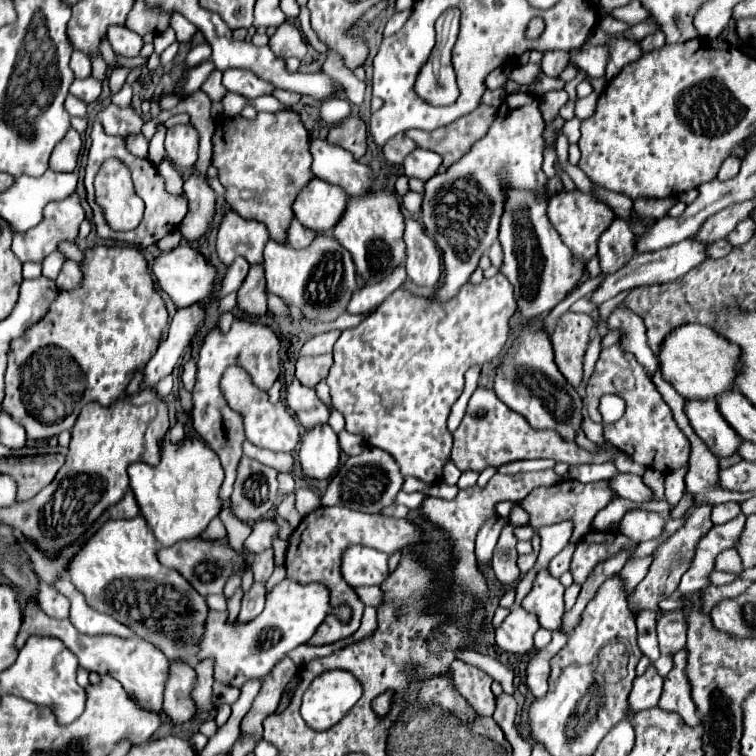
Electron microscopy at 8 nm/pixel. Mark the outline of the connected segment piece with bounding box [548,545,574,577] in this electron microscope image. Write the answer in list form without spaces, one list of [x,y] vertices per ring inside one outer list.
[[[568,545],[564,547],[548,565],[548,571],[554,575],[554,577],[560,577],[562,573],[568,571],[570,567],[570,559],[572,559],[572,553],[574,553],[574,545]]]

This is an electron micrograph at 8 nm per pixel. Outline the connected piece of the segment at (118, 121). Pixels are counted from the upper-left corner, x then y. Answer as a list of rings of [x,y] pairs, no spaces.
[[[110,103],[108,107],[104,107],[98,113],[98,119],[100,119],[104,131],[110,133],[110,135],[126,137],[126,135],[138,133],[142,129],[142,119],[138,117],[138,113],[134,109],[130,109],[130,107],[118,107],[114,103]]]

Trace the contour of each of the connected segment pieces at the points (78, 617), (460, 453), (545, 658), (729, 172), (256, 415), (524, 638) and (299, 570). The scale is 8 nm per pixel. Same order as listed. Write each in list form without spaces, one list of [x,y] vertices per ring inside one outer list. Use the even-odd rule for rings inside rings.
[[[60,577],[54,585],[62,595],[66,595],[72,603],[70,609],[70,623],[74,623],[74,627],[78,629],[78,633],[87,635],[111,634],[116,637],[128,638],[132,635],[132,631],[118,623],[116,619],[112,619],[110,615],[102,615],[98,611],[94,611],[84,599],[82,595],[76,591],[76,587],[70,583],[68,577]]]
[[[478,387],[474,395],[470,397],[466,415],[460,423],[460,427],[452,433],[454,437],[454,447],[452,447],[452,461],[460,471],[472,469],[472,471],[484,471],[488,465],[504,465],[516,459],[554,459],[554,461],[564,461],[568,465],[582,465],[582,463],[604,463],[604,461],[614,461],[620,473],[636,473],[644,475],[644,467],[632,461],[624,453],[612,453],[600,449],[600,453],[588,453],[582,447],[568,443],[560,439],[558,433],[554,431],[536,431],[532,429],[526,419],[514,411],[510,411],[496,395],[492,389]]]
[[[560,629],[552,633],[552,639],[546,647],[540,649],[528,663],[525,684],[536,698],[542,698],[548,691],[550,660],[568,641],[568,635]]]
[[[728,155],[728,159],[722,163],[722,167],[720,167],[720,171],[718,171],[718,179],[720,179],[720,181],[732,179],[732,177],[740,171],[740,165],[742,165],[742,159],[740,159],[740,157]]]
[[[232,366],[226,369],[220,381],[220,388],[226,397],[228,406],[232,410],[238,411],[244,415],[244,427],[246,427],[246,437],[262,449],[270,449],[270,451],[292,451],[298,445],[300,433],[298,433],[298,423],[294,421],[294,417],[290,415],[290,411],[286,409],[286,405],[282,401],[278,403],[270,403],[268,401],[268,393],[266,391],[258,391],[258,387],[252,385],[250,376],[238,366]],[[236,386],[240,387],[240,391],[236,391]],[[233,399],[234,400],[229,400]]]
[[[516,607],[496,629],[496,643],[502,651],[514,653],[514,655],[528,653],[534,647],[532,637],[538,629],[540,625],[536,615],[530,615],[522,607]]]
[[[320,507],[320,509],[312,511],[310,515],[306,515],[288,539],[286,573],[288,573],[288,577],[298,579],[300,583],[312,583],[312,581],[324,583],[330,589],[332,607],[346,605],[352,609],[350,621],[342,621],[340,617],[328,614],[308,644],[328,645],[328,643],[354,635],[356,629],[360,627],[364,603],[358,599],[354,587],[350,587],[342,579],[342,573],[340,573],[340,565],[342,565],[340,559],[342,559],[342,551],[346,547],[350,547],[354,543],[362,543],[366,547],[372,547],[372,549],[378,549],[384,553],[394,553],[394,547],[406,551],[410,547],[416,547],[422,541],[424,541],[424,537],[420,533],[420,529],[406,519],[392,519],[392,517],[384,517],[384,515],[366,515],[366,513],[346,509],[346,507]]]

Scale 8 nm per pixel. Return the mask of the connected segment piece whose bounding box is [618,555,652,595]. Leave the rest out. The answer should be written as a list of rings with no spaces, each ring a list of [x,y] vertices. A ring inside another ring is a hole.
[[[650,555],[650,557],[644,557],[644,559],[628,561],[628,563],[622,567],[622,571],[620,571],[618,575],[620,575],[620,579],[624,581],[624,589],[626,589],[628,595],[630,595],[632,589],[642,581],[642,577],[646,575],[650,563],[652,563],[652,555]]]

